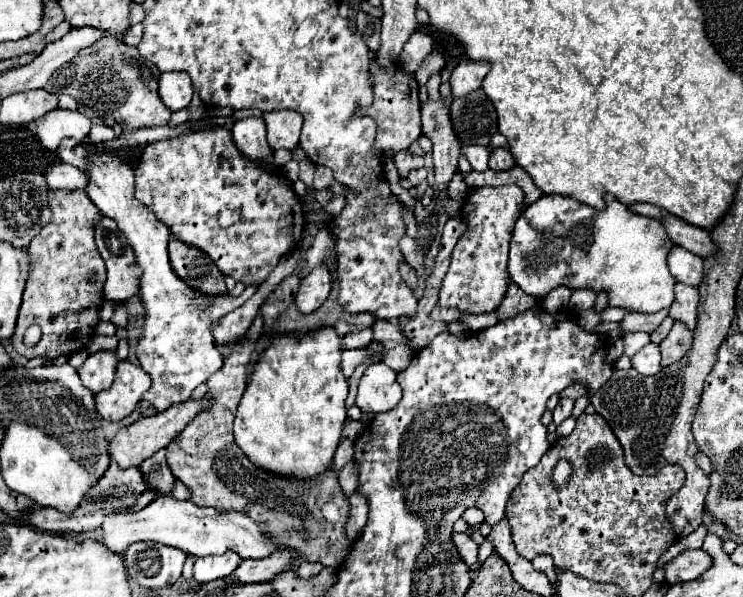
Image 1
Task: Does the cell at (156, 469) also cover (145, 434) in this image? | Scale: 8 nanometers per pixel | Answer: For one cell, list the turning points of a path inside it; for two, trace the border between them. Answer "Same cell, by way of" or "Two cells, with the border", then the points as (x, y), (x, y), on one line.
Two cells, with the border (139, 468), (141, 463), (146, 461), (151, 455), (166, 448)

